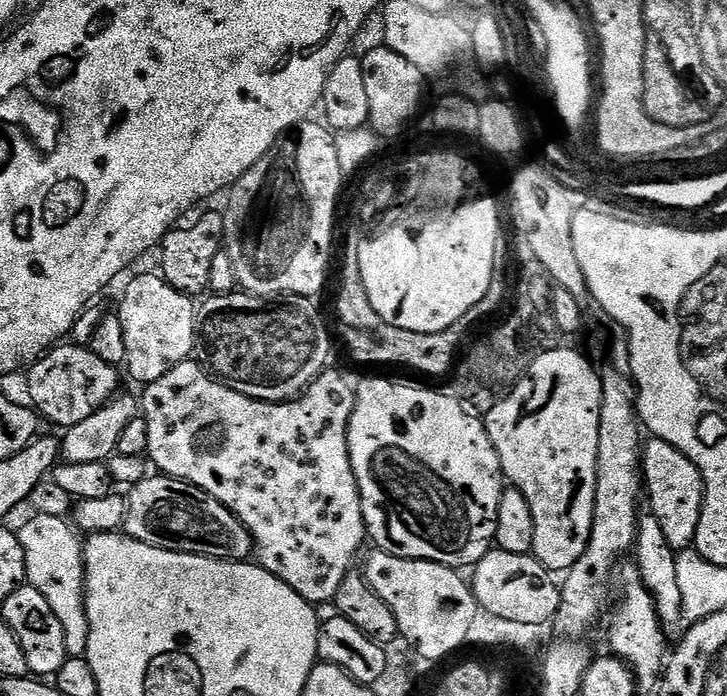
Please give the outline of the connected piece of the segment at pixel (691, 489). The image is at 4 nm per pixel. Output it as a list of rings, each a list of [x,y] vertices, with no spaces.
[[[659,438],[643,441],[642,453],[643,485],[652,496],[656,508],[656,520],[666,530],[670,546],[677,550],[688,550],[696,543],[696,531],[700,521],[700,504],[704,501],[704,484],[690,466],[690,462],[673,444]]]

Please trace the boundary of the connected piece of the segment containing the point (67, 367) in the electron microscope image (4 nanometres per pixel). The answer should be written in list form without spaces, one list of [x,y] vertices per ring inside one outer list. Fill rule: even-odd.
[[[64,342],[44,353],[31,365],[27,373],[27,399],[43,419],[45,416],[50,423],[57,424],[60,430],[67,430],[78,426],[78,422],[86,422],[86,418],[90,418],[117,395],[116,387],[120,384],[120,376],[116,372],[119,372],[117,365],[102,362],[102,358],[98,358],[91,347]]]

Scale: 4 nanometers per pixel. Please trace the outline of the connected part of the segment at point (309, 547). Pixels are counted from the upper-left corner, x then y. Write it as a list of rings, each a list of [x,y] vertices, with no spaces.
[[[193,362],[186,366],[174,366],[166,374],[162,374],[162,378],[158,378],[158,382],[149,384],[143,389],[142,418],[148,423],[147,459],[155,467],[157,464],[160,467],[157,469],[163,475],[172,476],[184,484],[192,484],[195,488],[201,488],[205,494],[214,497],[222,507],[230,510],[230,514],[234,514],[241,529],[247,535],[249,532],[256,539],[255,559],[263,568],[269,568],[274,574],[286,578],[286,582],[298,586],[298,590],[305,592],[308,597],[316,601],[317,605],[325,606],[324,604],[330,603],[331,600],[333,603],[339,597],[342,586],[346,583],[347,576],[344,575],[347,574],[352,559],[356,555],[356,559],[361,555],[362,549],[365,547],[364,539],[367,541],[370,536],[362,490],[352,472],[352,444],[348,441],[348,428],[352,424],[354,405],[353,393],[349,389],[347,392],[340,384],[324,382],[311,393],[310,398],[303,402],[267,404],[265,400],[255,400],[246,394],[238,394],[233,388],[228,387],[207,363],[204,364]]]

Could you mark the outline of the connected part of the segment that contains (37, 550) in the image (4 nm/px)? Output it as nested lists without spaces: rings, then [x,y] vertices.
[[[32,514],[18,528],[18,535],[26,554],[27,583],[38,590],[38,594],[42,594],[46,602],[50,602],[50,610],[54,610],[58,622],[62,622],[68,655],[87,657],[90,622],[84,597],[84,544],[79,540],[81,537],[77,529],[65,517]]]

